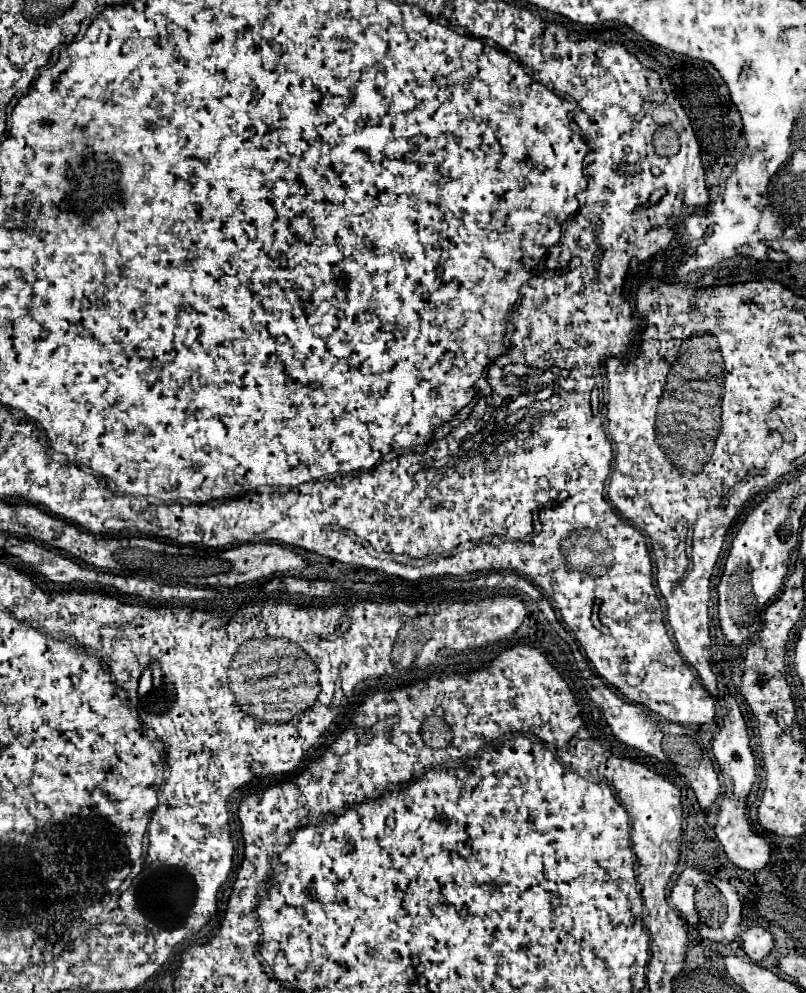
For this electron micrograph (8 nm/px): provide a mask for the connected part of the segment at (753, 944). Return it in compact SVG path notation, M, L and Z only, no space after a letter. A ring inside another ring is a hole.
M752 926L746 932L742 932L740 940L742 940L742 948L748 954L748 958L758 964L774 950L772 934L760 926Z

